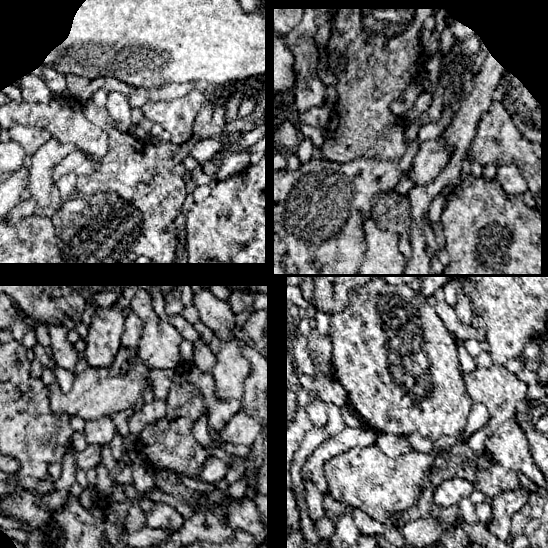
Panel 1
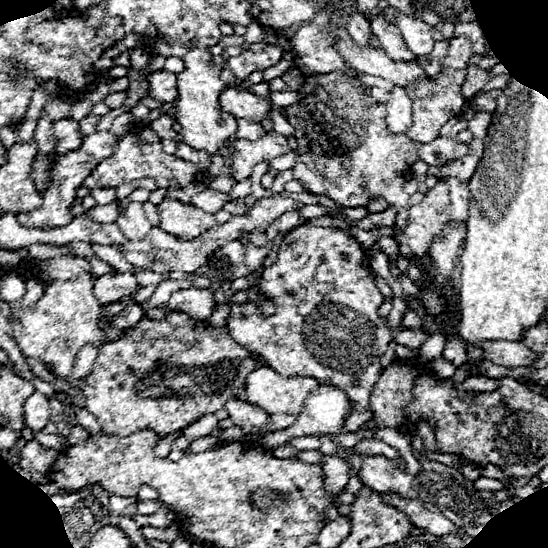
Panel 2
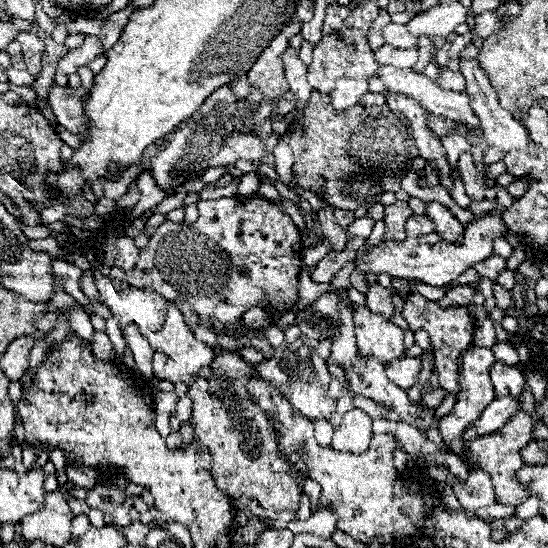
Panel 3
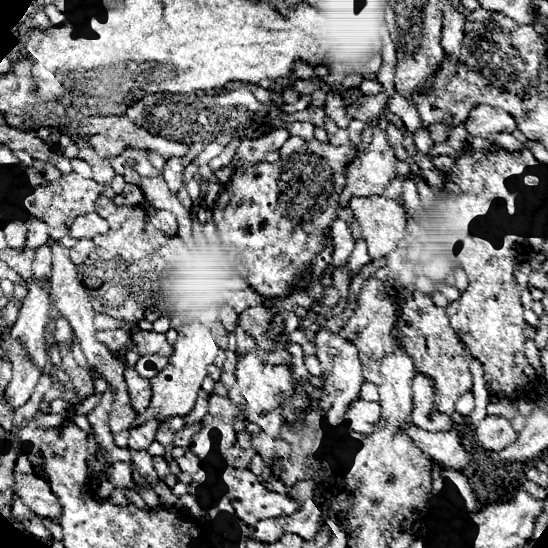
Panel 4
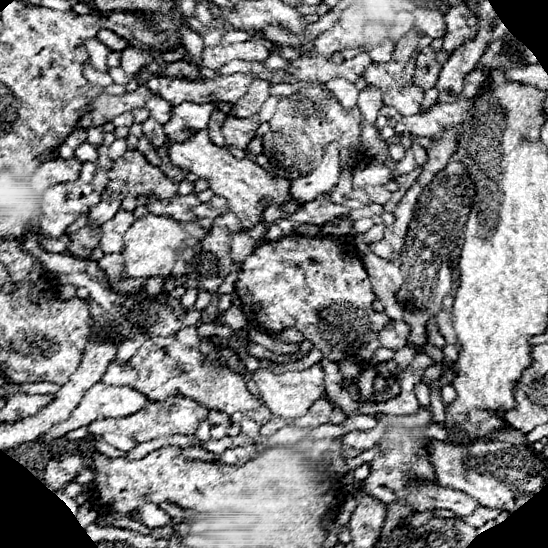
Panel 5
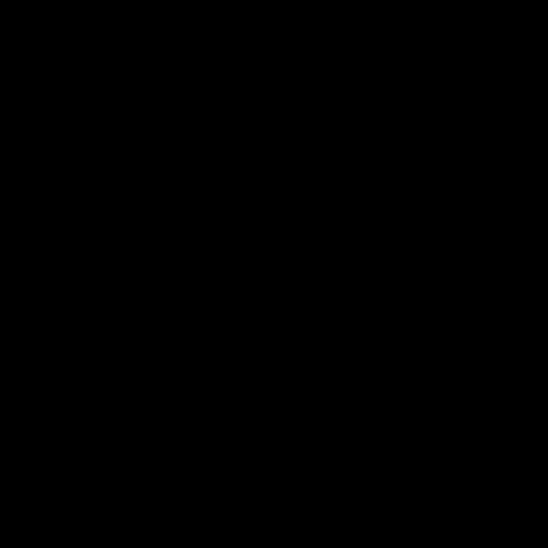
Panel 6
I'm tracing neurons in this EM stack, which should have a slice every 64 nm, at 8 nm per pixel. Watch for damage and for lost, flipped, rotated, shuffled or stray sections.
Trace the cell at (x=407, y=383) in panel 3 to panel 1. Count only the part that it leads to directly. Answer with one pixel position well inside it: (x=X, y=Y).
(x=243, y=428)

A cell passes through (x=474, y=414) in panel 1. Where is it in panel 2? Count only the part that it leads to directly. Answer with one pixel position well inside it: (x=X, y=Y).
(x=88, y=421)

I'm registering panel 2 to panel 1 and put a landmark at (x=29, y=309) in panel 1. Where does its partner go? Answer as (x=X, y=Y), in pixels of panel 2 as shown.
(x=289, y=36)

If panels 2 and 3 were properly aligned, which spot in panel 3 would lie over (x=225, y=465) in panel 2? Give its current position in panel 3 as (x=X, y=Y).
(x=131, y=410)

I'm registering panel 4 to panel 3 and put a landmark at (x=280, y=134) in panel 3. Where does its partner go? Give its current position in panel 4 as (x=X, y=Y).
(x=149, y=179)

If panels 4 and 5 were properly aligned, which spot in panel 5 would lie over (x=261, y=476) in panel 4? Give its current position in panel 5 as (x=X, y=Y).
(x=89, y=216)

